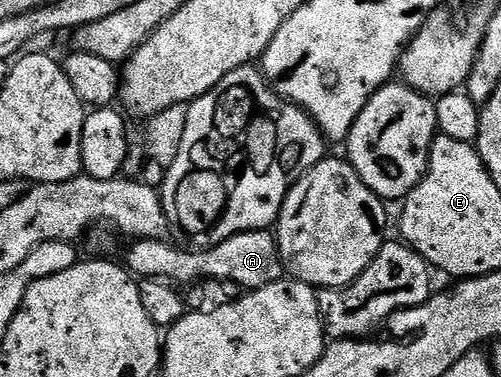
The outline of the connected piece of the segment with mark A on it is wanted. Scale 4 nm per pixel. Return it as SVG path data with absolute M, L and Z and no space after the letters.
M271 229L240 230L222 243L190 249L192 251L171 244L169 241L148 238L133 241L128 252L129 271L143 279L163 279L182 286L200 279L218 280L224 284L227 281L236 282L244 290L273 284L284 274L283 260Z

